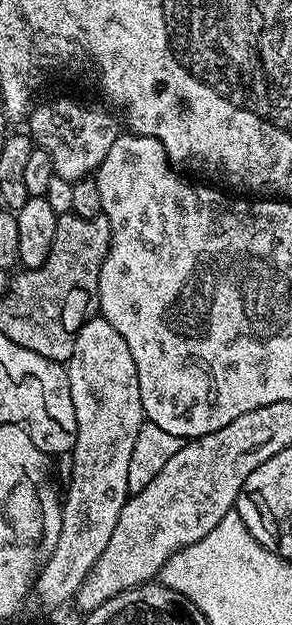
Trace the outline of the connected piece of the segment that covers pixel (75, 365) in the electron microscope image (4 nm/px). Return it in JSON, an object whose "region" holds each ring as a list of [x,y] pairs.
{"region":[[[94,317],[82,325],[73,347],[73,355],[65,363],[69,379],[69,395],[73,395],[73,411],[77,415],[77,443],[71,448],[71,478],[67,481],[67,494],[62,494],[63,518],[57,543],[38,570],[29,597],[39,609],[59,609],[63,604],[74,602],[87,572],[101,559],[101,551],[113,536],[113,527],[121,519],[121,507],[125,507],[130,494],[128,470],[132,458],[133,443],[137,440],[145,418],[141,403],[141,387],[137,383],[137,367],[133,355],[117,329],[102,317]]]}

